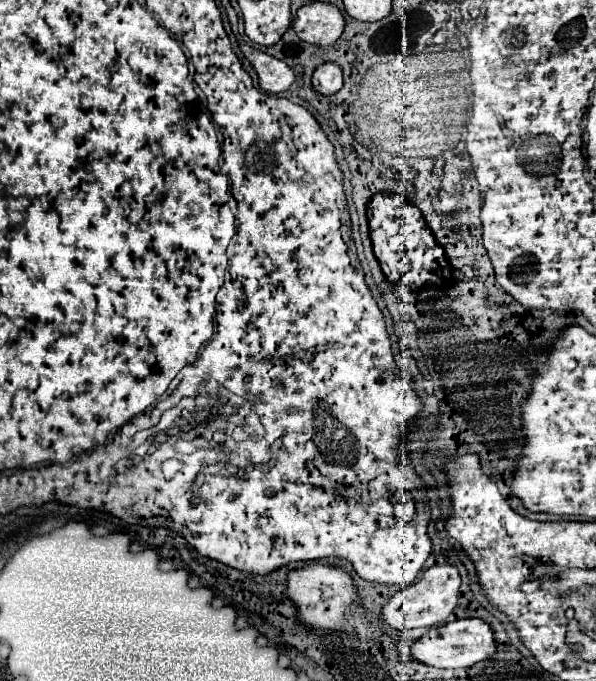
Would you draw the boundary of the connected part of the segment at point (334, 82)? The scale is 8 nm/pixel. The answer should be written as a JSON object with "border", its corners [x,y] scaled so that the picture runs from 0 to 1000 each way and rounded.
{"border":[[[557,91],[534,97],[527,103],[527,112],[523,112],[523,126],[540,141],[564,138],[574,129],[574,103]]]}

